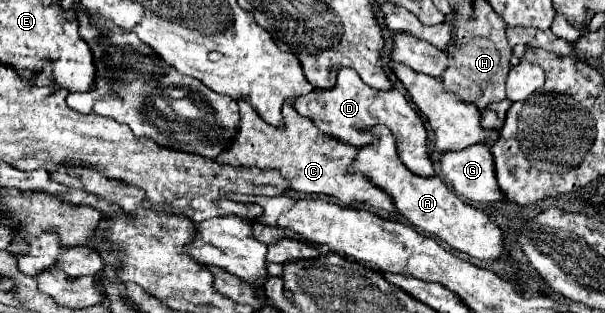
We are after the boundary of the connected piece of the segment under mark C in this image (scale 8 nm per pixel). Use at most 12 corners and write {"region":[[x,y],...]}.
{"region":[[241,97],[219,163],[279,171],[299,193],[395,211],[361,173],[357,147],[291,103],[273,127]]}

